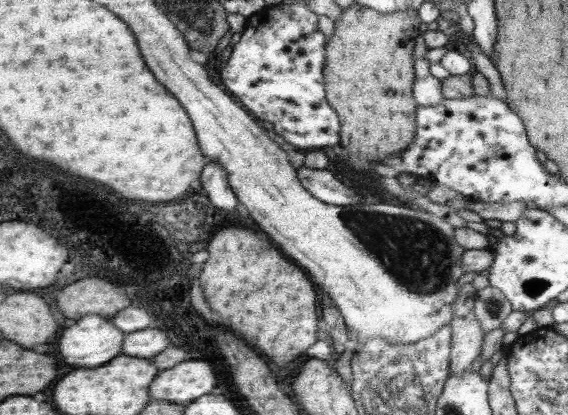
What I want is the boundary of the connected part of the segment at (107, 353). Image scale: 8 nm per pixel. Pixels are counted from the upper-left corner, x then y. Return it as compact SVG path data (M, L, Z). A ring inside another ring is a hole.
M87 315L82 318L83 320L79 320L75 326L67 328L59 338L59 356L67 364L77 366L77 368L103 367L103 364L123 354L121 348L124 346L123 342L125 342L123 338L126 338L127 334L121 328L113 326L111 320L101 318L101 316Z

